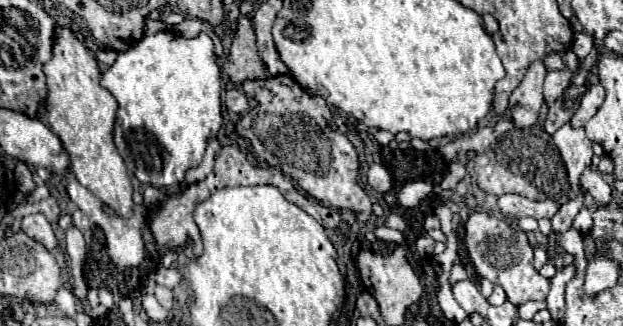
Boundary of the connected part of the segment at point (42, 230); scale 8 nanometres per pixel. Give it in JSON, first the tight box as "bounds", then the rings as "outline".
{"bounds":[21,215,57,249],"outline":[[[27,215],[27,217],[23,217],[21,229],[23,229],[29,237],[33,237],[35,241],[43,243],[47,249],[57,247],[57,239],[55,239],[55,235],[53,235],[51,223],[45,219],[45,215]]]}

